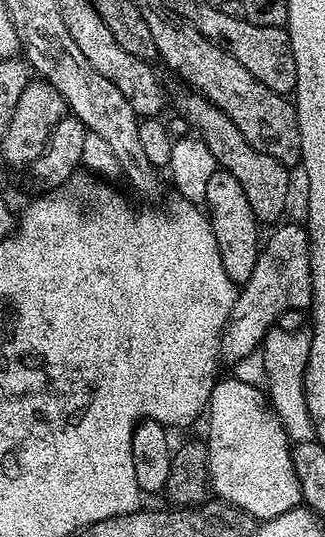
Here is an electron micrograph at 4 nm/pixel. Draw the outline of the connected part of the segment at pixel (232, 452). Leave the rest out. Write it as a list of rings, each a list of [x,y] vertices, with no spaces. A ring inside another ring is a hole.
[[[219,377],[214,385],[210,387],[210,404],[208,407],[208,418],[210,414],[210,438],[205,439],[206,451],[210,457],[210,484],[213,493],[223,502],[231,502],[236,508],[251,514],[255,520],[265,520],[275,518],[289,510],[299,509],[302,502],[302,493],[300,492],[300,480],[296,480],[296,468],[292,468],[292,456],[290,455],[292,443],[287,438],[280,420],[276,416],[271,399],[265,393],[261,394],[250,382],[245,382],[242,378],[222,378]]]

